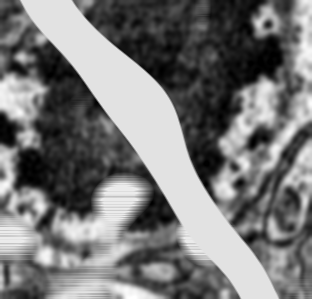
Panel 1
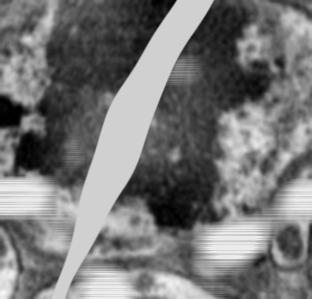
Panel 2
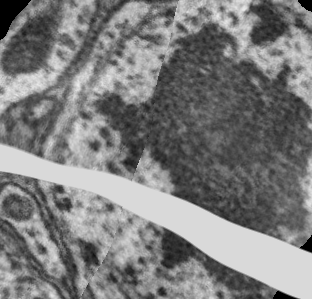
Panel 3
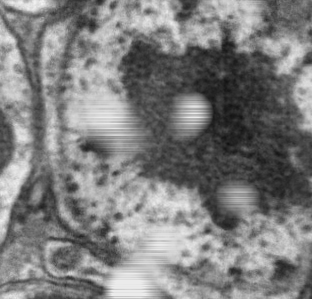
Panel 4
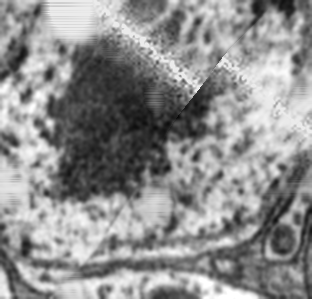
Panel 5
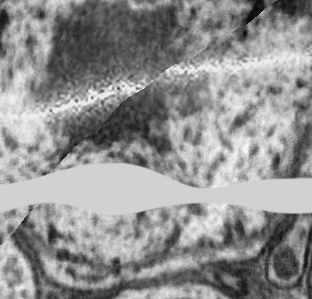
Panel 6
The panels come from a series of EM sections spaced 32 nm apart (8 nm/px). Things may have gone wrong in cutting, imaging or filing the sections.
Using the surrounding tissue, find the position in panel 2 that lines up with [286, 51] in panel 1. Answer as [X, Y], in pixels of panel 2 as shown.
[271, 76]

